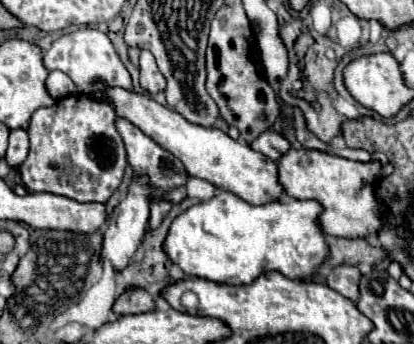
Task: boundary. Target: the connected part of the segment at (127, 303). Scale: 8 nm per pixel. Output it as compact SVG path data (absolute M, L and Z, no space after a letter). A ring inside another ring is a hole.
M131 289L125 291L113 305L113 311L117 315L127 315L127 313L147 313L157 309L155 299L151 297L149 291L145 289Z

